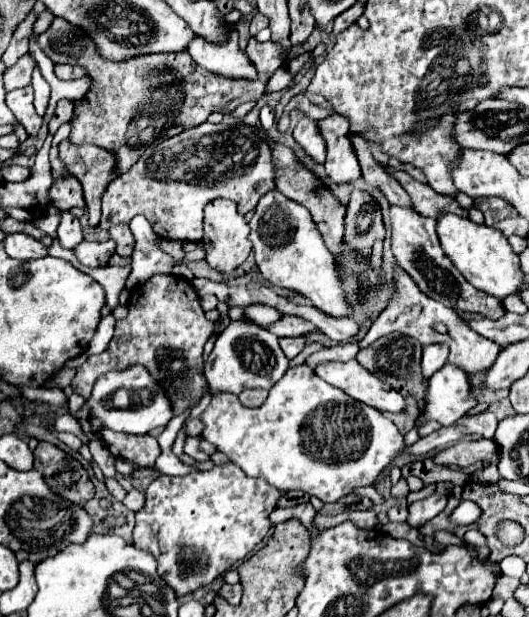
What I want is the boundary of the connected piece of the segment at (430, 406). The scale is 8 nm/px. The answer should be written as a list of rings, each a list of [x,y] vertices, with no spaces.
[[[446,363],[434,377],[428,379],[424,407],[414,427],[404,435],[404,441],[408,445],[416,443],[416,439],[420,437],[418,427],[430,419],[440,421],[442,425],[454,425],[474,405],[476,405],[476,399],[470,393],[470,383],[466,373]]]

